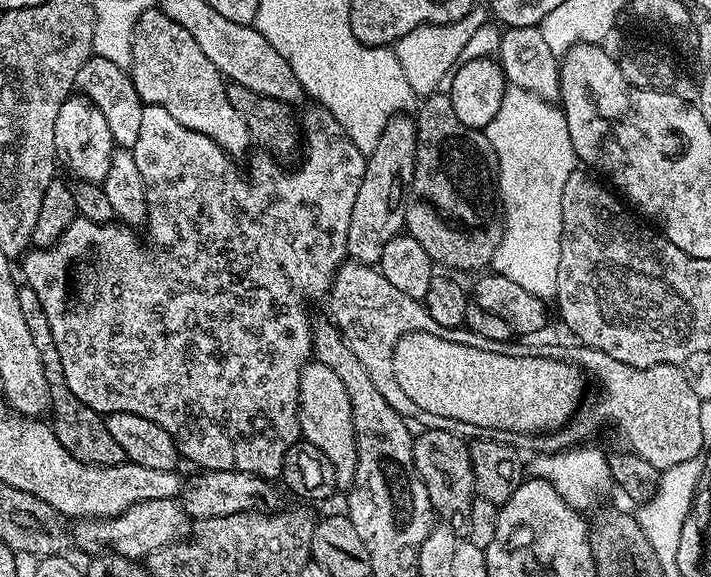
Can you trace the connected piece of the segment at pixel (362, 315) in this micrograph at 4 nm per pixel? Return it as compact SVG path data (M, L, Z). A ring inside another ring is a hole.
M355 262L341 264L332 282L331 300L331 319L344 335L350 350L354 350L354 358L362 362L378 394L382 394L382 398L386 398L386 402L390 402L390 406L394 406L394 410L398 410L398 414L405 420L413 425L420 424L421 429L446 430L466 442L494 440L506 442L517 450L525 450L524 448L533 444L535 437L529 433L498 431L474 426L470 422L458 422L454 418L442 418L442 414L430 414L430 410L422 410L422 406L417 406L410 394L402 391L402 386L398 386L398 378L394 378L394 346L398 346L407 332L430 332L436 328L436 323L421 301L406 298L406 294L401 294L395 286L390 286L390 282L386 282L384 275L375 267Z

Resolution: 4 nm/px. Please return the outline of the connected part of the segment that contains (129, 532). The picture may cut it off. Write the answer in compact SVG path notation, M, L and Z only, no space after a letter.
M179 499L147 500L130 506L122 514L107 518L84 518L71 529L75 547L87 554L100 554L105 550L116 552L131 560L143 561L151 552L162 550L189 535L190 517Z

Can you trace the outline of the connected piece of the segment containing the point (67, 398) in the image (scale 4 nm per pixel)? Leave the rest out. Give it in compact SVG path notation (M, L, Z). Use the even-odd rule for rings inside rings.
M27 286L17 287L16 293L18 294L18 306L22 306L22 318L26 318L26 327L30 330L30 334L34 334L34 346L38 346L42 354L42 366L46 374L46 382L49 384L50 423L58 442L62 442L66 451L74 458L81 460L83 464L105 468L125 463L126 457L122 446L118 446L118 441L110 435L110 430L106 430L105 417L101 413L90 410L86 402L70 394L70 386L66 386L62 374L62 358L58 358L54 336L50 334L50 322L46 322L46 310L42 310L42 302L38 302L38 294L34 294L34 290Z

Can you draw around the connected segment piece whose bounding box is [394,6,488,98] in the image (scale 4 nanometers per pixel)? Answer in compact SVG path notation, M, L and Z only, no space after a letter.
M477 6L467 12L458 22L450 24L424 24L416 28L410 34L404 35L394 46L399 65L402 66L403 73L406 74L407 81L410 82L411 90L420 88L417 97L426 98L430 96L428 88L434 93L437 91L432 87L435 84L439 89L436 80L444 82L451 72L457 67L461 58L465 55L464 50L477 39L476 34L485 29L488 19L487 9Z

